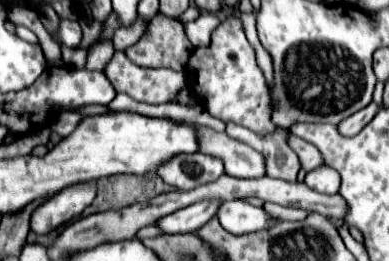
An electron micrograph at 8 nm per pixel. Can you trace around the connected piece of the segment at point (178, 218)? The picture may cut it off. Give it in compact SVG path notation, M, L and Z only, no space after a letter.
M221 199L197 201L159 219L157 225L163 229L163 233L195 233L217 215L221 203Z

